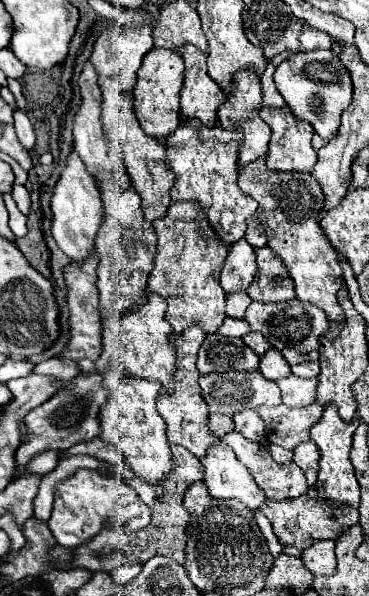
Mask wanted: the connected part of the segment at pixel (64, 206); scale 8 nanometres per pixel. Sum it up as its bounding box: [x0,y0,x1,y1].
[52,147,104,261]

